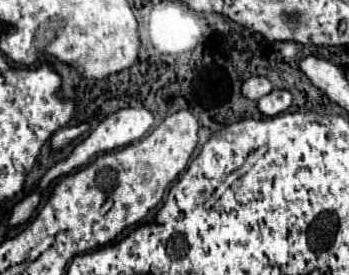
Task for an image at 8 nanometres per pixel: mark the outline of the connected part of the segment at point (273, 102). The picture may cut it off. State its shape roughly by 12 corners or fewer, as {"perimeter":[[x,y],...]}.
{"perimeter":[[272,90],[258,102],[266,116],[278,116],[292,104],[288,90]]}

